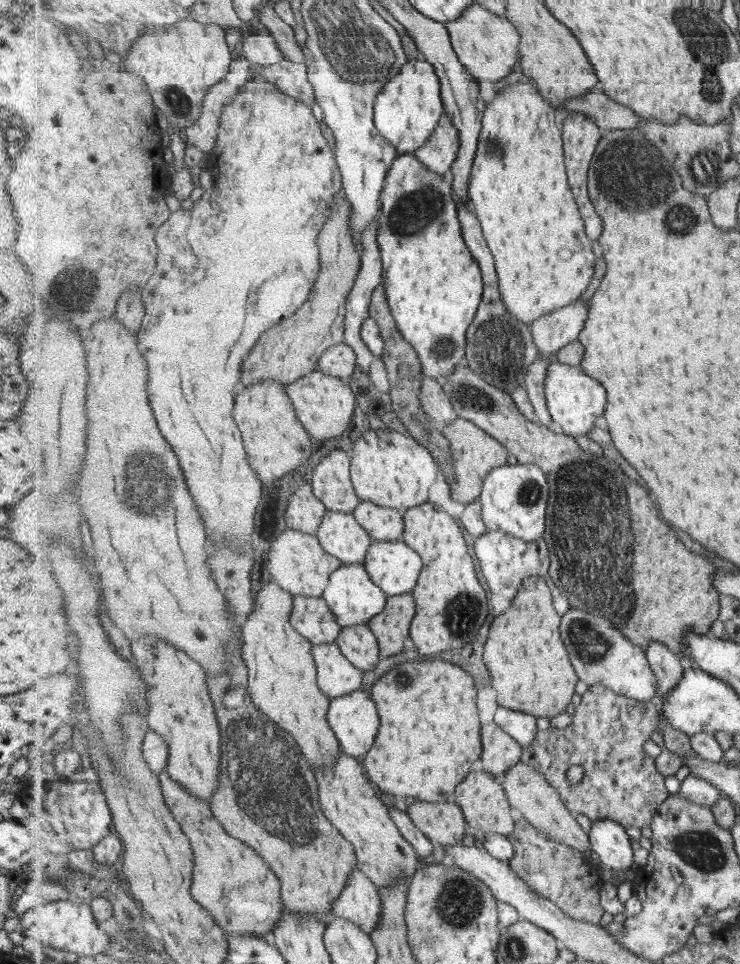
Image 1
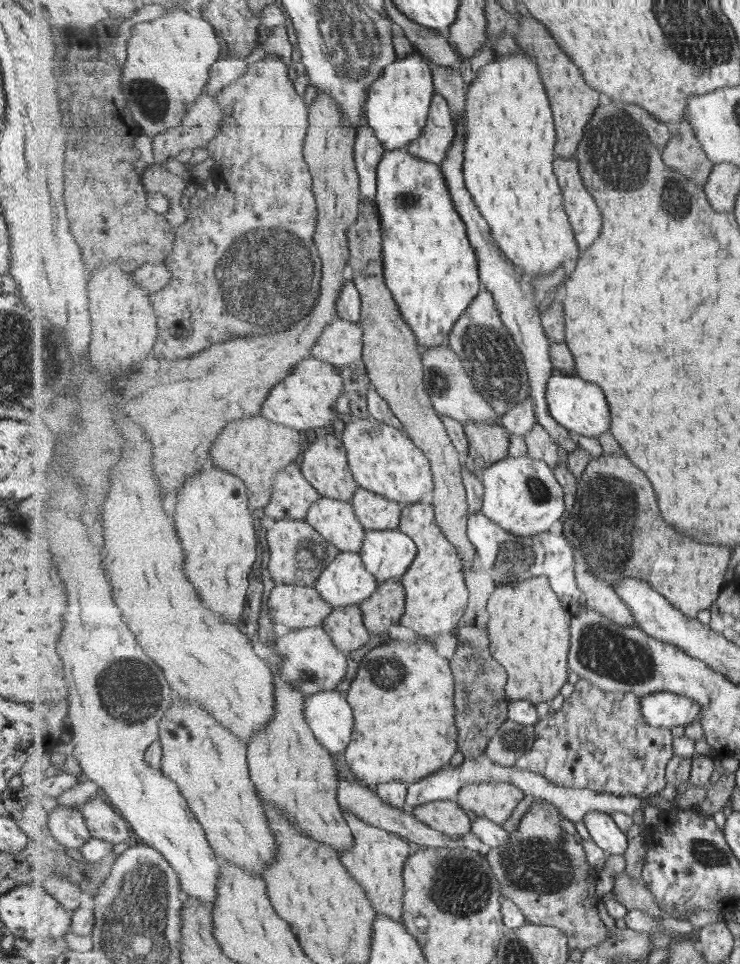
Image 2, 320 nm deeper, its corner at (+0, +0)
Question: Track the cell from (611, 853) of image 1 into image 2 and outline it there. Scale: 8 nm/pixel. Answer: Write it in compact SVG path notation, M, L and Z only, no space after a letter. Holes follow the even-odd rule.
M588 812L583 820L592 840L606 855L622 854L628 850L628 838L609 813Z

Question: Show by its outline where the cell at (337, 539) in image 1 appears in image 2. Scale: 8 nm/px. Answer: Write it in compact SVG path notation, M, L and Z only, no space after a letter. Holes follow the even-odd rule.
M321 496L306 520L340 551L361 553L367 529L358 520L351 502Z

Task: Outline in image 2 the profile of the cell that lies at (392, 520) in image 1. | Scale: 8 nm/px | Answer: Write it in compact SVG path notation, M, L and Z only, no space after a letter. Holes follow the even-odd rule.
M359 488L351 503L358 520L367 530L388 531L400 526L403 506L397 502Z

